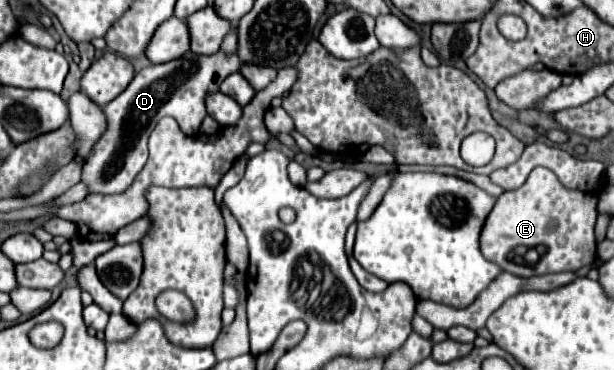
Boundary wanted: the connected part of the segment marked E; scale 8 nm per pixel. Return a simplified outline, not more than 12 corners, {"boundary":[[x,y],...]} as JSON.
{"boundary":[[537,167],[481,253],[517,277],[595,263],[597,195]]}

